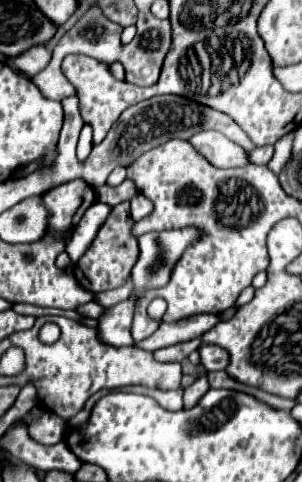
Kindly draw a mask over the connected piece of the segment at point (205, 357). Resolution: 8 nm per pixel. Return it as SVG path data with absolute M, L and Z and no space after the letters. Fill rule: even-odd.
M203 344L199 352L201 352L201 364L205 366L205 370L225 370L229 366L229 352L221 350L221 346Z

